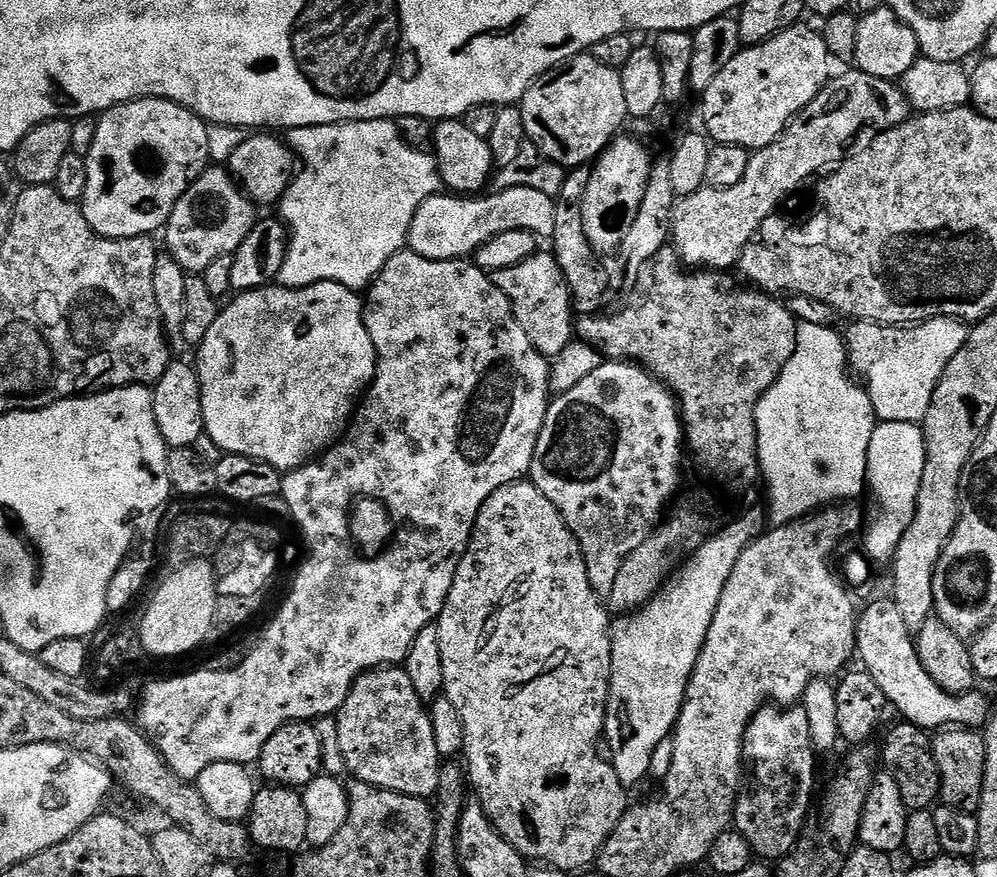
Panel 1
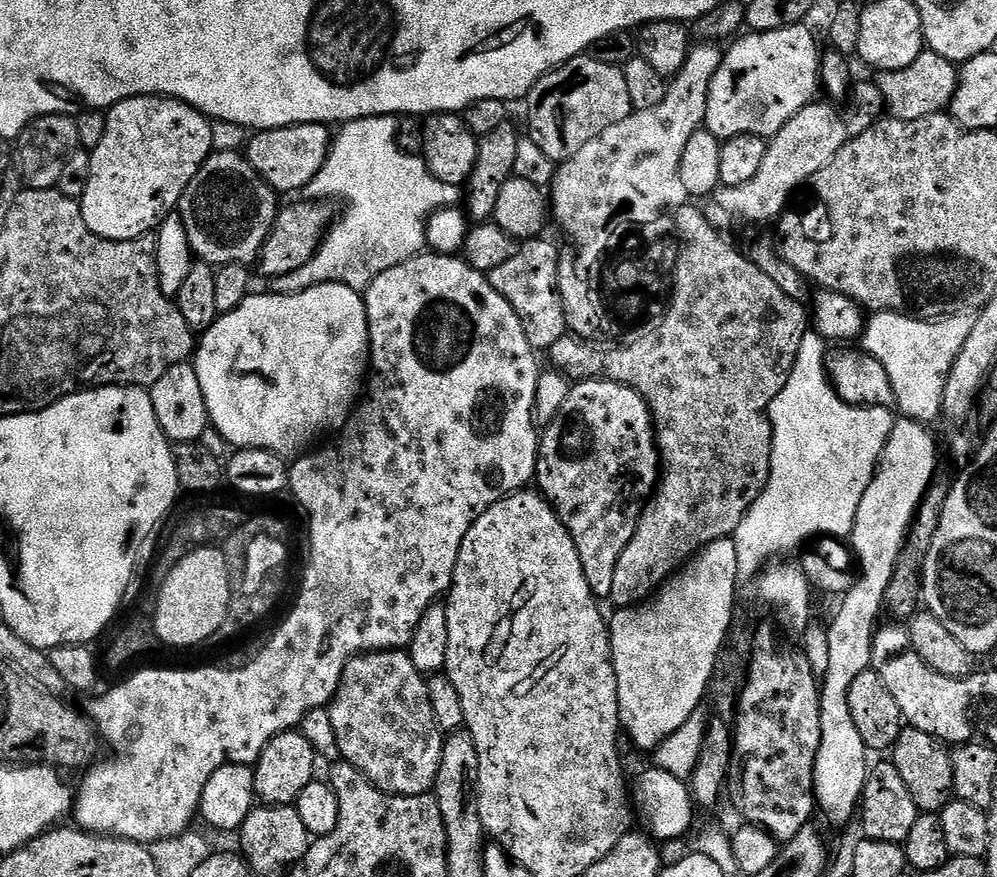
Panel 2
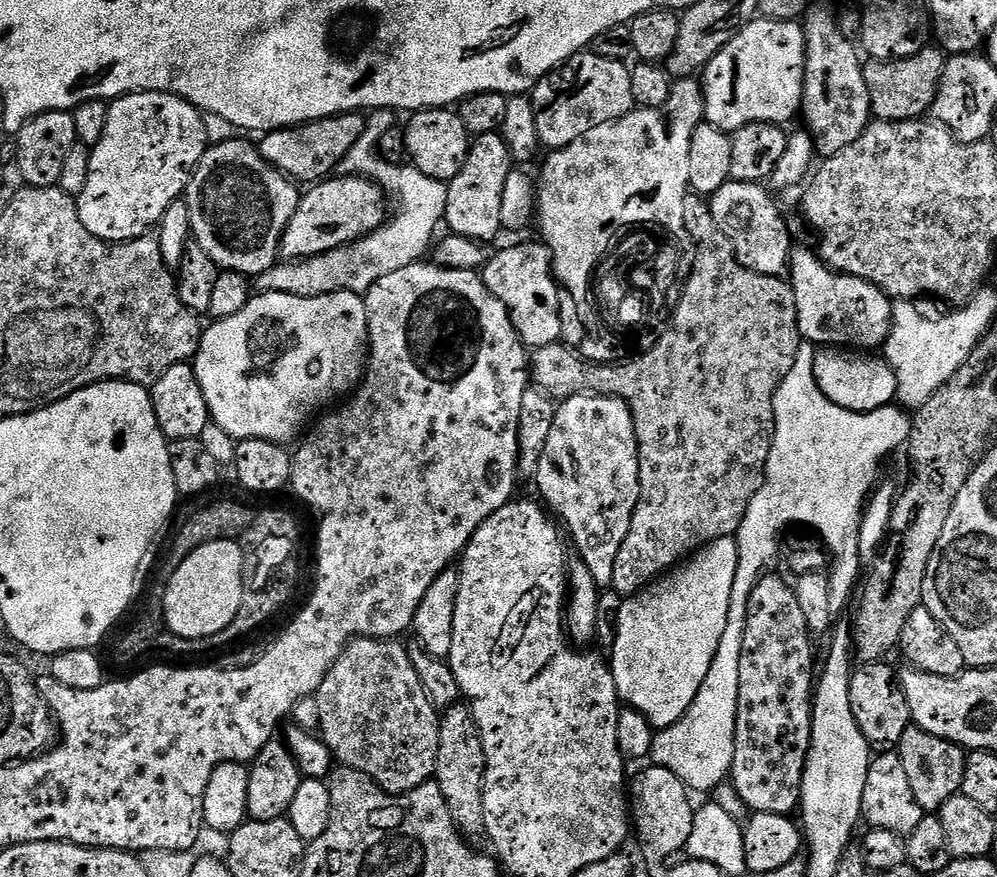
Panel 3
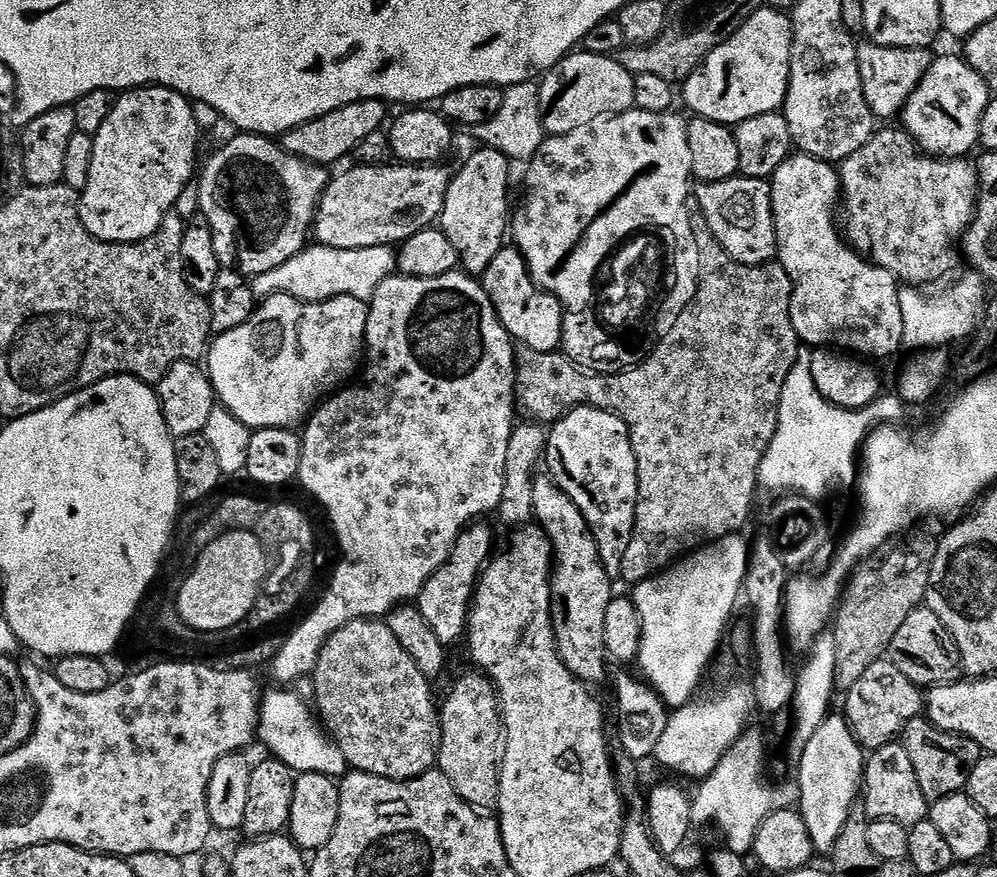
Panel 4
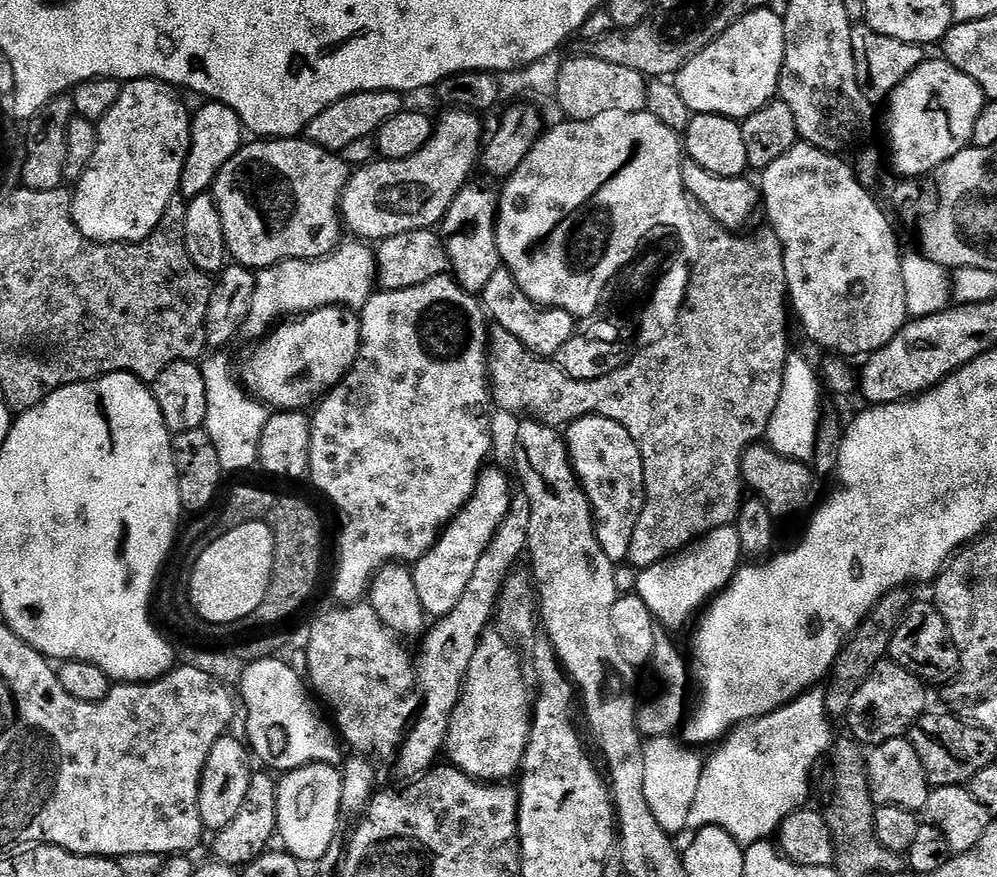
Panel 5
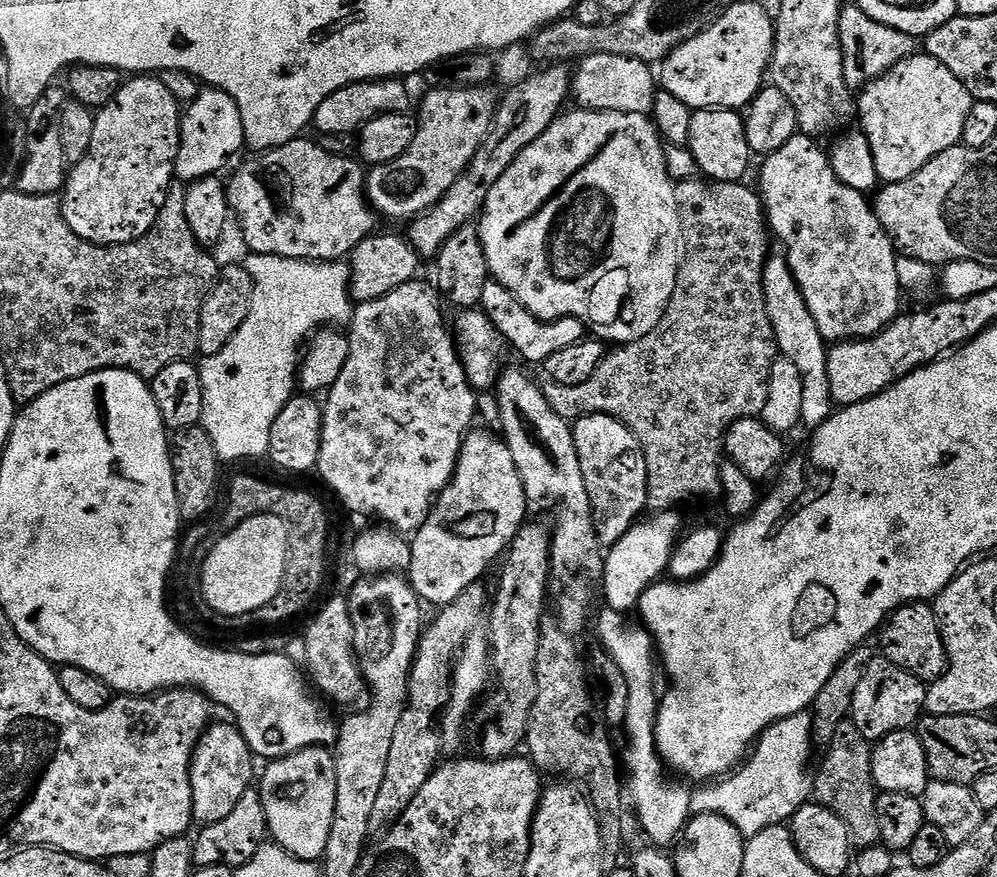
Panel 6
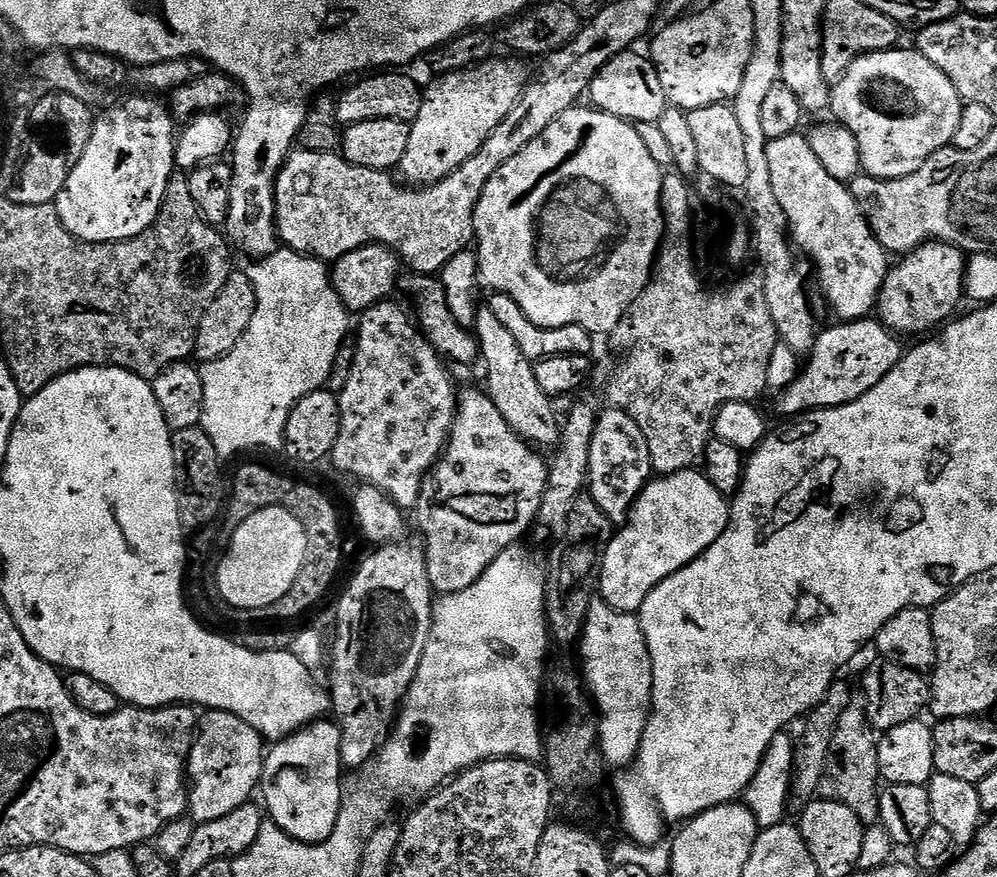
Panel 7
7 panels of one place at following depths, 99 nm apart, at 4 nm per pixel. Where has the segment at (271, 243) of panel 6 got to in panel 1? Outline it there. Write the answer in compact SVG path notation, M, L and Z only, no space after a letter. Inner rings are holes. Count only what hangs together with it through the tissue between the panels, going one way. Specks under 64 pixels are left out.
M209 166L178 198L162 237L168 243L167 251L180 263L185 273L203 274L219 256L235 254L238 246L246 242L246 234L258 219L257 205L252 203L243 188L236 183L227 167Z

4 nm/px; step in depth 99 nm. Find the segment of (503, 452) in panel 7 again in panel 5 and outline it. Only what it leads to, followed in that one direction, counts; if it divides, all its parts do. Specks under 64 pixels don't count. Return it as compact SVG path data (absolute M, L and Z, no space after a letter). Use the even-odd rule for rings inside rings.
M485 467L476 479L476 489L456 516L446 525L436 540L436 545L411 569L415 589L418 590L419 601L427 615L439 618L450 614L462 598L462 590L466 590L466 582L474 575L474 566L478 558L482 558L482 550L490 546L490 538L502 526L504 514L510 507L508 496L508 476L500 468Z

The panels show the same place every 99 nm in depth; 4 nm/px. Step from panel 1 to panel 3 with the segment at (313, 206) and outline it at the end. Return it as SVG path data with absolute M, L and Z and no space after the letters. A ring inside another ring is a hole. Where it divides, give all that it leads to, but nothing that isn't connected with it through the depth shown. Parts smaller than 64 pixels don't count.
M376 110L367 117L362 138L350 150L350 154L346 154L342 168L353 176L366 176L377 181L385 193L392 195L393 192L400 209L397 212L395 209L391 219L379 230L357 240L355 244L335 248L333 252L323 252L311 260L284 262L262 273L258 278L260 292L289 292L295 296L325 296L331 292L364 294L379 280L386 278L386 274L394 274L394 270L402 270L429 255L437 235L436 227L441 227L444 218L448 185L411 166L392 164L380 155L378 145L388 129L393 127L392 116L391 111Z

